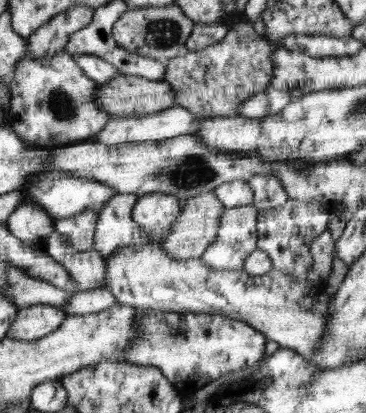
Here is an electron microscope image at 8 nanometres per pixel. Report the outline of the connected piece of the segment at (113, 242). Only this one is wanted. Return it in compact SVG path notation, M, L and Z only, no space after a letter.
M116 194L102 207L93 250L102 254L105 260L126 247L144 245L149 239L132 219L132 209L138 198L134 194Z

